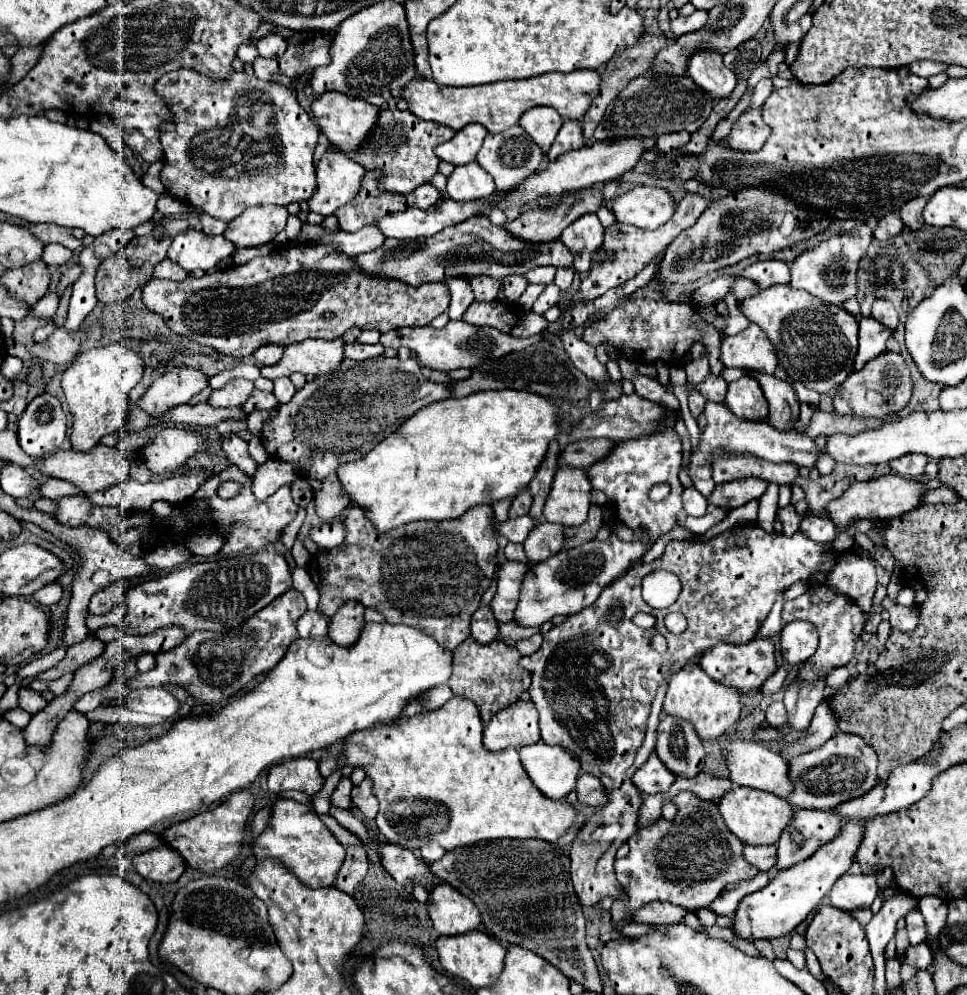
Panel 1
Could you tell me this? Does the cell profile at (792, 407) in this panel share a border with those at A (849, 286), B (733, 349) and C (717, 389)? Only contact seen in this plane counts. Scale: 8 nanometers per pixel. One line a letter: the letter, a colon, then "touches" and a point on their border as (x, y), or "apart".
A: apart
B: touches (765, 373)
C: apart

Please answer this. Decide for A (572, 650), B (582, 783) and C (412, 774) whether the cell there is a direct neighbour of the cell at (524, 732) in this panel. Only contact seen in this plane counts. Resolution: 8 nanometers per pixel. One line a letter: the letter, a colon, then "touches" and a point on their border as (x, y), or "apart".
A: touches (539, 717)
B: apart
C: touches (493, 750)

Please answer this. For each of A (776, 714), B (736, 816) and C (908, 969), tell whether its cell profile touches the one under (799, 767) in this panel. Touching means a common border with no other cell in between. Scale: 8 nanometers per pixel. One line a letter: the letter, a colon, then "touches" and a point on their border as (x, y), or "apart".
A: apart
B: touches (790, 803)
C: apart

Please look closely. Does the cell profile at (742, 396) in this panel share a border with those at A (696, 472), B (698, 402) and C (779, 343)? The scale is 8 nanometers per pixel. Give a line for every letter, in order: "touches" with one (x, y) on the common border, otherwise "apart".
A: touches (740, 418)
B: apart
C: apart

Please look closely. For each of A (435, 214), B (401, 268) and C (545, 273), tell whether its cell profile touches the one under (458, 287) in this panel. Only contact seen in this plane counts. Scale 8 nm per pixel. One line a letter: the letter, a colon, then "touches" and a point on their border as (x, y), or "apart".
A: apart
B: touches (455, 276)
C: apart

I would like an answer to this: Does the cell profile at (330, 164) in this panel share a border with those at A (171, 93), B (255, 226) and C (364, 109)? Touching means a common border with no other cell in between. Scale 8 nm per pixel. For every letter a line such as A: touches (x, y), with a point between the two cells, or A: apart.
A: touches (316, 184)
B: apart
C: touches (339, 148)

